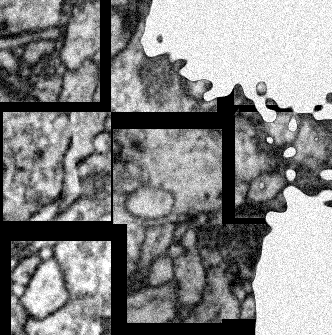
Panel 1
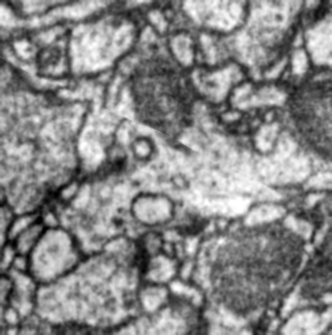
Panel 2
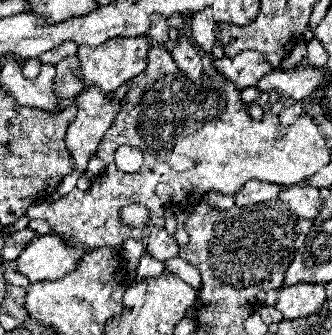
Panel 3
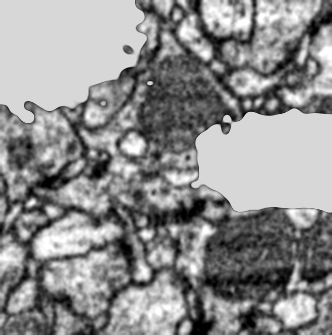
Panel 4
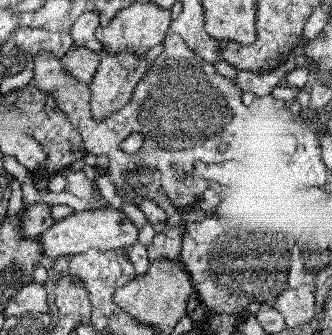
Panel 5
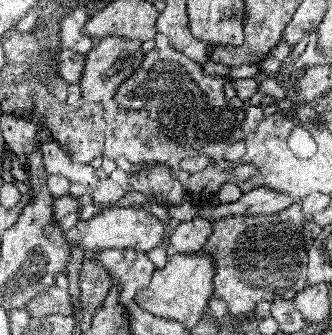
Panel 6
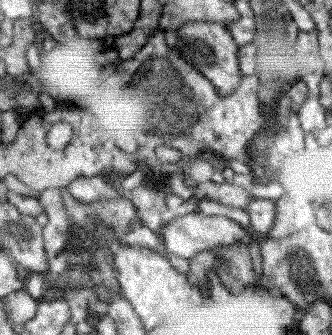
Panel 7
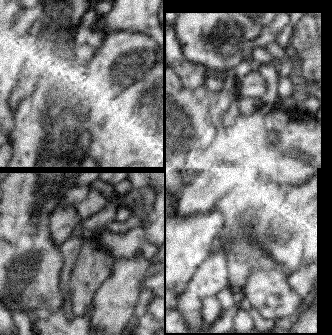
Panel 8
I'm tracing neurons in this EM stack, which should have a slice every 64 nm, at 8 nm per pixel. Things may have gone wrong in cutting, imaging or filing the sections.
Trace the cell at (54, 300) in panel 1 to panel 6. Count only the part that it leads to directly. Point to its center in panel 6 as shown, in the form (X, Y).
(122, 227)

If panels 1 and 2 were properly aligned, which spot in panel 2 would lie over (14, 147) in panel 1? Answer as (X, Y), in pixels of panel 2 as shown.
(22, 138)

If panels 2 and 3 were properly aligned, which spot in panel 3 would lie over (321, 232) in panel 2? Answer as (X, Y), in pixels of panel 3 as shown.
(315, 211)

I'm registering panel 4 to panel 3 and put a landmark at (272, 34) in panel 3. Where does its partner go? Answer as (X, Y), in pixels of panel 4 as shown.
(267, 49)

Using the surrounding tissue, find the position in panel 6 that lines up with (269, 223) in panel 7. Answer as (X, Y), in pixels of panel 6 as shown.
(67, 215)

